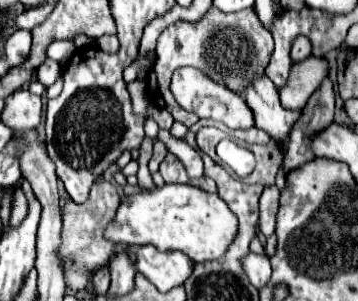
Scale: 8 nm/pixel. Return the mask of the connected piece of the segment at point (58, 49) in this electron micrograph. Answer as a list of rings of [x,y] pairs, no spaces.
[[[55,41],[47,49],[47,57],[55,59],[55,61],[61,61],[61,59],[65,61],[65,59],[69,59],[73,55],[73,51],[75,51],[73,41]]]

